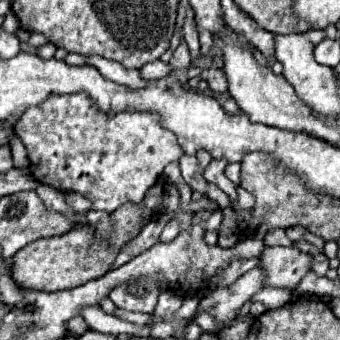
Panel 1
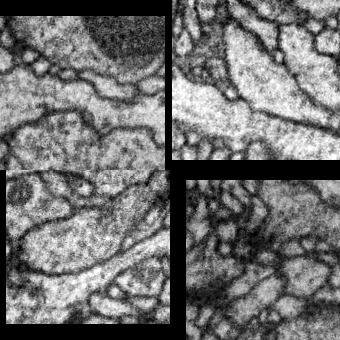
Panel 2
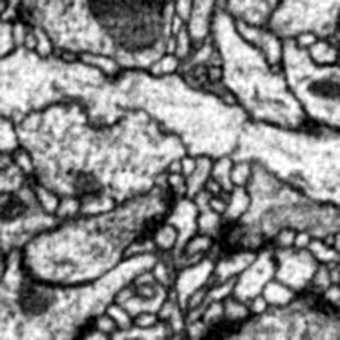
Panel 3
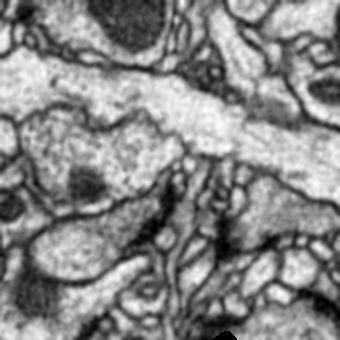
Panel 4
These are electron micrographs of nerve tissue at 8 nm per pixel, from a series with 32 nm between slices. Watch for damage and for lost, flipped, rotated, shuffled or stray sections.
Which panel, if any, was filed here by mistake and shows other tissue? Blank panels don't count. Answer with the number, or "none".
none

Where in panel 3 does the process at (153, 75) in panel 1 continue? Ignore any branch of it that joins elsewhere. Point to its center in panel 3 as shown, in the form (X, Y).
(170, 62)

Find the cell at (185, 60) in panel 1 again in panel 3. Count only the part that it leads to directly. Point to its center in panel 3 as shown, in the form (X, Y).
(183, 48)

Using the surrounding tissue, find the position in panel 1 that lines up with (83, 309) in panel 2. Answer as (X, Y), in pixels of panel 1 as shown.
(78, 325)

